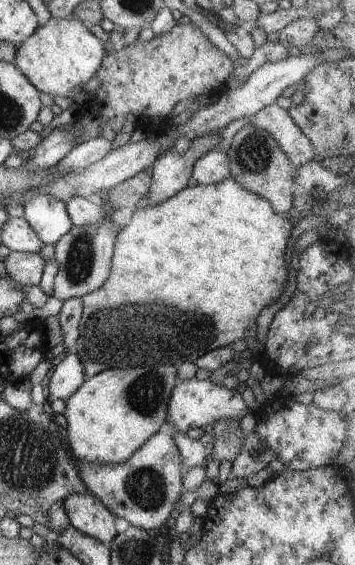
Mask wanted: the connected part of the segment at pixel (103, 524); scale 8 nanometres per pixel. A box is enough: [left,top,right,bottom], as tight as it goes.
[63,493,118,542]

